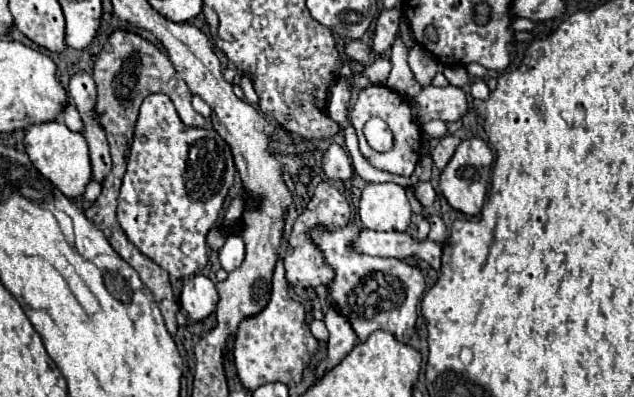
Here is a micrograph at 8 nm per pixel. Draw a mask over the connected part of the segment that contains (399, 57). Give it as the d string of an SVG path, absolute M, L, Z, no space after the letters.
M400 37L396 38L392 47L392 71L386 79L386 85L406 99L414 99L422 89L422 85L418 85L418 81L414 79L412 69L408 67L408 49Z

